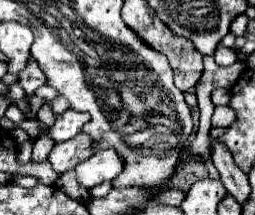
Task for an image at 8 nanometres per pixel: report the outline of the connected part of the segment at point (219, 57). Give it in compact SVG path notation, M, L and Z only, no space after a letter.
M219 43L217 45L217 51L215 51L215 61L217 61L217 65L227 67L227 65L233 65L237 61L237 57L235 57L235 51L233 49L227 49L227 47L223 47Z

